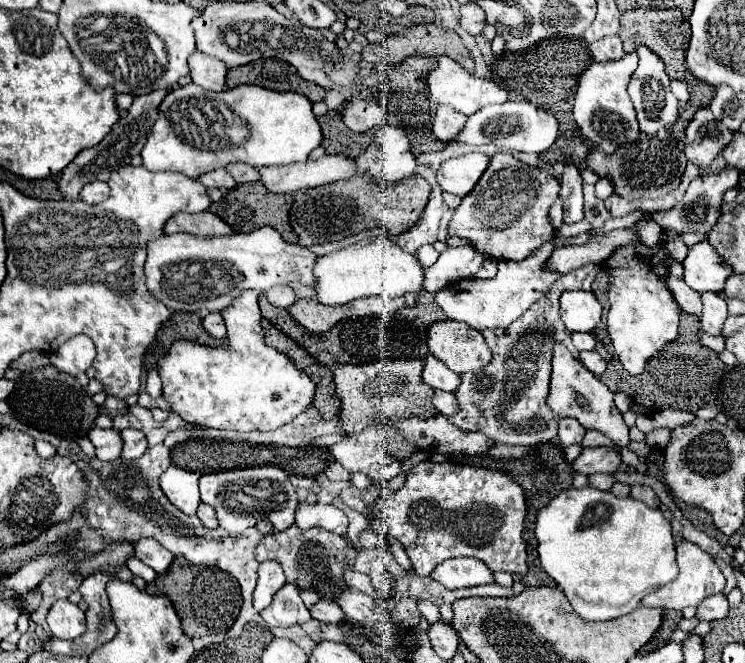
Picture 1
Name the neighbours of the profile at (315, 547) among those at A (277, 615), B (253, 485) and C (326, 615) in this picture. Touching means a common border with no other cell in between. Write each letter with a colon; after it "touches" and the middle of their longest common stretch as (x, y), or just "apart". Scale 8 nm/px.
A: touches (294, 585)
B: touches (284, 529)
C: touches (327, 599)

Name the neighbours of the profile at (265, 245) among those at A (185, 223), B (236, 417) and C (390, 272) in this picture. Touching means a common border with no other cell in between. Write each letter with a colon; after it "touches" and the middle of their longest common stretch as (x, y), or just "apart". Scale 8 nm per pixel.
A: touches (200, 235)
B: touches (238, 296)
C: touches (314, 277)

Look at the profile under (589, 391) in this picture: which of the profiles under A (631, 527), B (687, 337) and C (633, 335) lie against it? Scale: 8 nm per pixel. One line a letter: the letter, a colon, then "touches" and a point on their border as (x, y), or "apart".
A: apart
B: touches (606, 385)
C: apart

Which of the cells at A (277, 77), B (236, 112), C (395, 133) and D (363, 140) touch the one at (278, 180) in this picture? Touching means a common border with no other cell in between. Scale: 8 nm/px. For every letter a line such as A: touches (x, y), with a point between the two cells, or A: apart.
A: apart
B: touches (284, 164)
C: touches (354, 166)
D: touches (340, 153)

